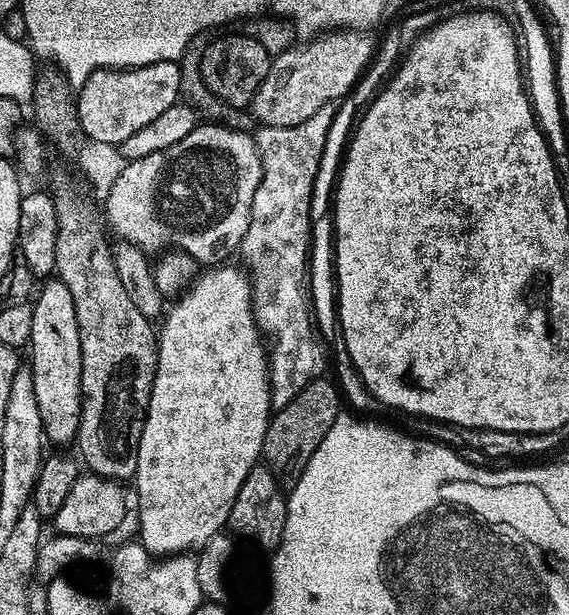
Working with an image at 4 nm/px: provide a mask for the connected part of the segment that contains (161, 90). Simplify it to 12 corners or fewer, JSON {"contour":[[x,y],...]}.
{"contour":[[182,67],[97,70],[80,130],[118,146],[179,101]]}

